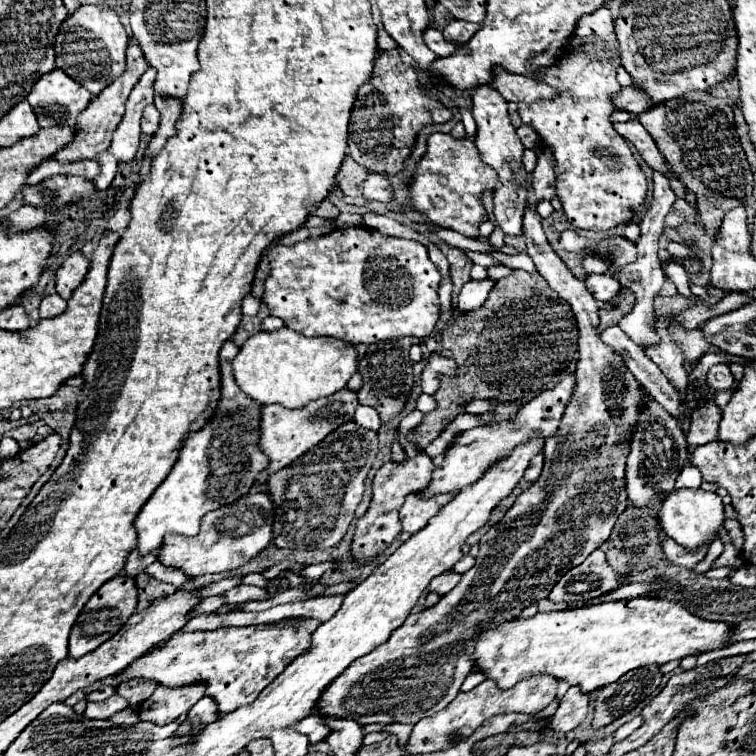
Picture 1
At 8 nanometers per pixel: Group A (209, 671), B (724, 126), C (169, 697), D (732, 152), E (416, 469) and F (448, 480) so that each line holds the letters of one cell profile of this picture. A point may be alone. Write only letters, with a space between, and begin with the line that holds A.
A
B D
C
E
F

